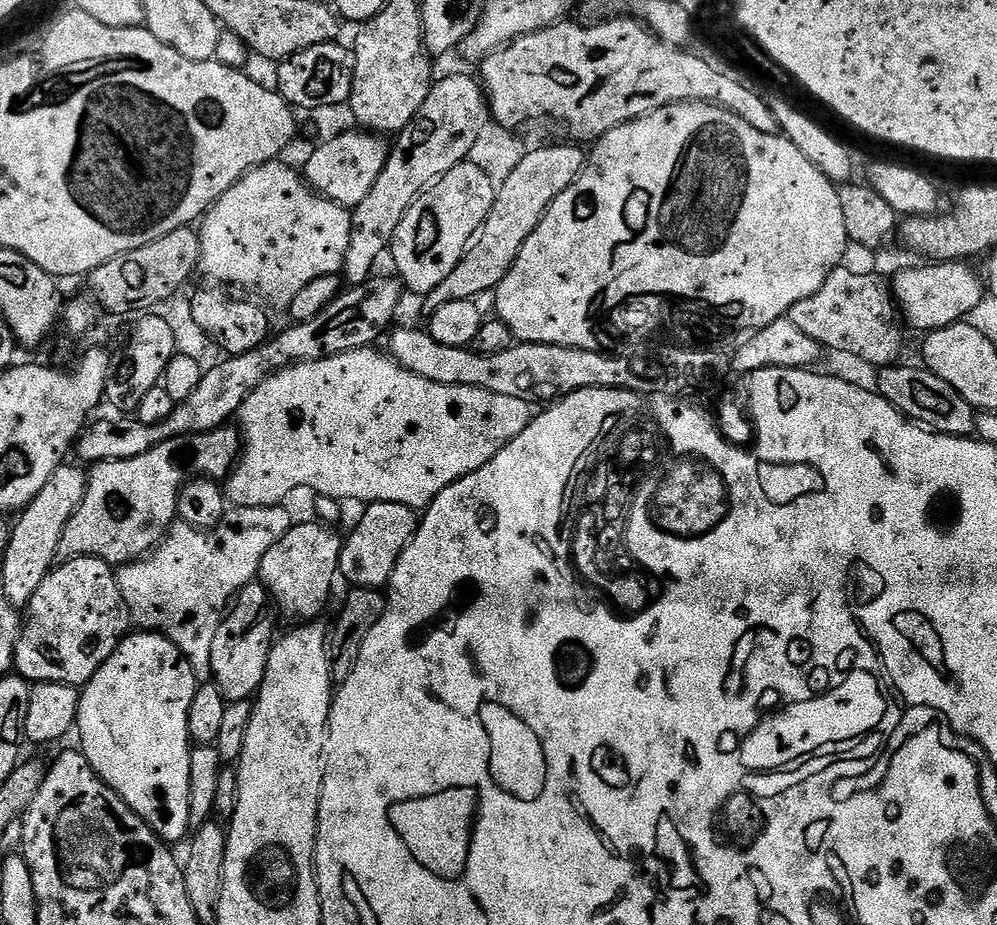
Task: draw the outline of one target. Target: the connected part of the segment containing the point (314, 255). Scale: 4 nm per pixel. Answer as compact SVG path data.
M279 159L271 160L269 164L260 164L257 168L251 168L248 173L242 177L222 198L218 198L216 203L204 213L202 223L199 225L200 234L200 267L201 273L205 272L212 280L217 280L217 285L228 286L224 284L237 284L240 288L253 288L256 292L261 292L268 300L273 300L276 304L291 305L303 293L305 288L316 283L318 280L332 278L332 275L339 273L344 266L346 250L350 246L350 230L352 229L352 214L349 209L334 203L333 200L327 200L325 196L318 192L313 192L308 181L304 179L299 171L296 172L288 164L280 164Z

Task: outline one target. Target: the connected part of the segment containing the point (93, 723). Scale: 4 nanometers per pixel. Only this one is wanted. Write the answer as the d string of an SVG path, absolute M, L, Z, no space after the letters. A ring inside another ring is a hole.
M151 630L135 632L133 631L121 640L114 650L114 654L110 654L107 662L96 671L94 678L90 678L88 683L83 685L75 727L75 731L77 733L80 732L78 748L90 762L90 766L98 774L98 778L102 783L113 788L128 803L130 810L134 810L134 814L138 814L157 832L161 840L173 842L172 840L182 839L184 835L185 839L190 832L190 754L192 753L193 745L188 738L188 715L190 714L190 702L194 702L198 681L190 662L180 655L180 651L166 637L161 636L159 632Z

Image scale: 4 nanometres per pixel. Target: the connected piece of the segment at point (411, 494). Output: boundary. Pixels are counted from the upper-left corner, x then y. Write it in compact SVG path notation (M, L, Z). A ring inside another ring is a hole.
M375 347L350 350L346 354L334 354L321 360L301 360L290 364L286 368L279 369L267 376L260 385L242 402L238 413L238 431L242 437L242 455L239 457L235 468L231 469L226 481L226 496L237 508L253 508L254 506L283 505L284 499L291 492L299 488L309 488L316 496L328 496L331 500L347 502L347 500L361 500L361 505L381 504L382 502L394 502L413 510L423 510L431 504L446 486L450 486L455 480L466 478L474 474L486 462L490 462L503 450L507 444L522 430L526 430L533 423L533 405L522 398L510 398L506 394L494 394L485 388L474 386L462 386L461 384L443 384L442 382L430 382L410 370L406 370L401 364L393 360L391 355L383 351L376 352Z

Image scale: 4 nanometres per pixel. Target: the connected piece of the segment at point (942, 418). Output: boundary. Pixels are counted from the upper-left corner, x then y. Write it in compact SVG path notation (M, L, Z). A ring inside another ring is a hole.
M884 366L879 369L875 387L879 395L885 396L899 412L903 412L909 420L927 426L933 432L942 432L946 436L971 437L976 430L977 409L971 408L942 378L938 378L923 366L917 368L900 368L901 366Z

